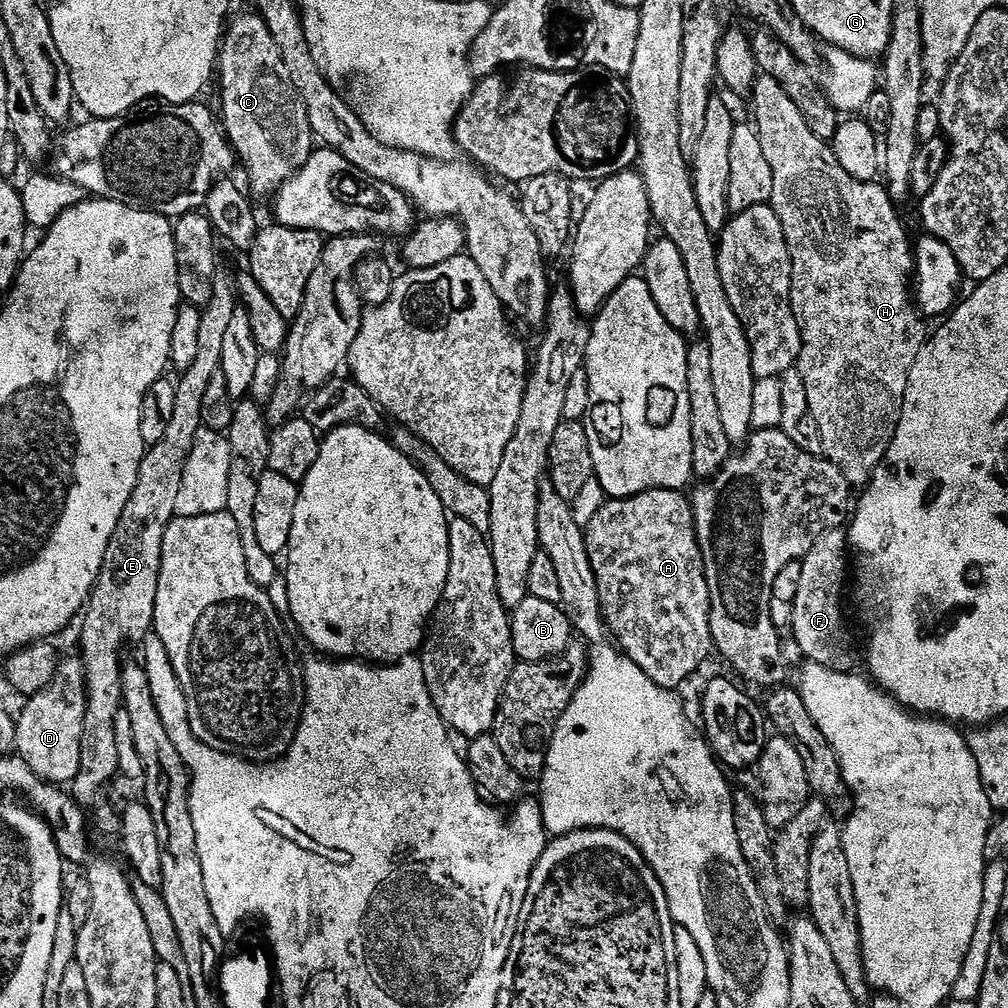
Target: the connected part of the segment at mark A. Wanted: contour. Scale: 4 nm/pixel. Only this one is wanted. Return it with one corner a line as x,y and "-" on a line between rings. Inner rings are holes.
652,488
649,492
643,492
637,496
627,496
621,500
608,498
604,505
594,513
592,520
586,524
586,539
588,541
588,557
592,563
594,574
598,578
600,590
600,605
610,632
613,632
620,641
619,647
629,658
642,669
648,677
658,686
669,690
679,689
679,684
684,684
704,663
708,655
713,655
714,645
712,631
710,630
710,614
712,610
712,595
710,586
706,582
706,570
704,569
704,555
700,549
700,540
696,537
696,518
692,512
692,501
683,491
674,488

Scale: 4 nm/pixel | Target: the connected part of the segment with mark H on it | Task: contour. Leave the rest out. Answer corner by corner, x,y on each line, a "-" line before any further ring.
757,75
750,99
756,106
754,123
756,131
760,134
762,151
766,153
766,162
770,162
770,166
774,170
774,190
770,203
780,215
780,221
792,251
792,309
796,312
800,330
804,334
804,345
800,351
798,367
806,382
806,398
810,398
810,410
822,430
823,455
840,467
842,474
848,479
849,485
864,486
867,485
874,470
882,462
890,442
896,436
898,426
902,423
908,375
930,336
930,328
924,325
925,317
918,311
913,293
910,291
910,273
914,268
914,244
911,239
908,241
908,232
904,229
899,214
896,213
897,205
889,196
887,187
880,182
859,180
846,174
846,170
842,170
838,158
832,152
831,143
818,138
818,134
814,134
814,130
810,130
806,118
802,118
802,110
798,110
798,106
794,106
794,98
790,98
790,94
786,94
786,90
782,90
782,86
773,76

